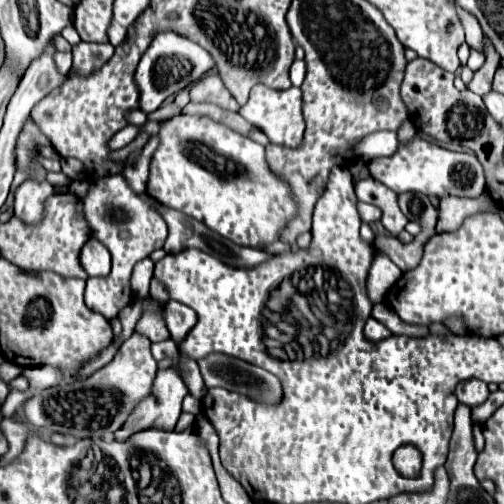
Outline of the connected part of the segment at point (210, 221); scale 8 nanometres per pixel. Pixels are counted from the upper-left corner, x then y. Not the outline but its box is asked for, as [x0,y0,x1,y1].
[148,116,296,250]

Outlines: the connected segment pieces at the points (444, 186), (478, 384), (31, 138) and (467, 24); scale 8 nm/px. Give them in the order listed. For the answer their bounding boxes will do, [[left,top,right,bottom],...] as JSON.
[[370,138,484,196],[454,380,490,408],[14,118,50,180],[458,8,486,54]]

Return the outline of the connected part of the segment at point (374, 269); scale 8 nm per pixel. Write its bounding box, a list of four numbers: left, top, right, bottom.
[366,248,402,304]

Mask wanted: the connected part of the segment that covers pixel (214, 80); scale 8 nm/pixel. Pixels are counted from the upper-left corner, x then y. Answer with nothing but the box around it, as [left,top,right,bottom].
[190,72,240,112]

